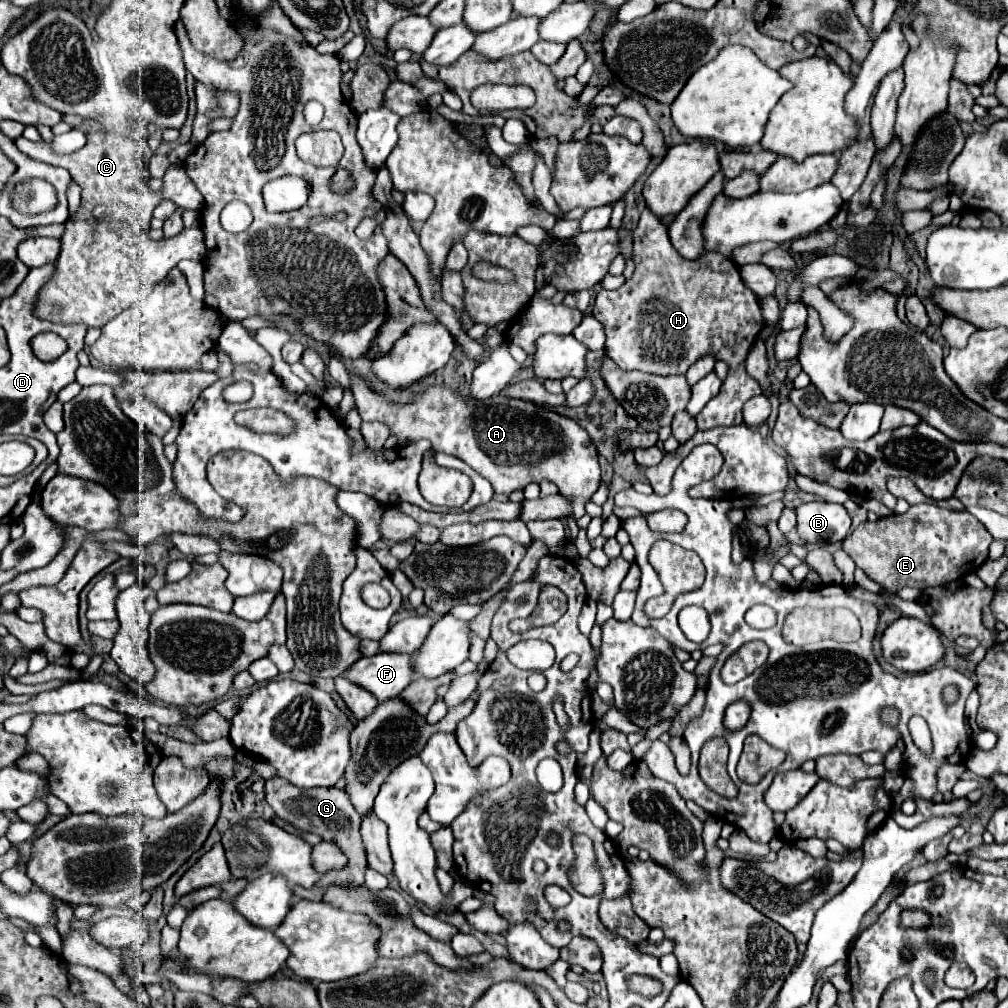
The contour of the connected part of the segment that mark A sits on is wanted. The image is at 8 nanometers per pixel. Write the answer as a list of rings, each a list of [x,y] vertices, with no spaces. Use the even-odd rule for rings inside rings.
[[[352,376],[352,392],[364,422],[378,420],[388,424],[398,438],[398,446],[424,438],[430,440],[434,450],[458,456],[484,476],[492,484],[494,494],[508,496],[530,482],[550,480],[558,486],[562,496],[571,501],[573,516],[582,517],[585,504],[601,484],[598,452],[588,432],[584,432],[578,422],[538,404],[516,398],[508,400],[504,396],[476,402],[454,396],[450,390],[436,386],[418,396],[412,404],[400,406],[396,402],[386,402],[382,396],[370,394],[366,384],[356,376]],[[588,482],[592,482],[592,486],[588,486]]]

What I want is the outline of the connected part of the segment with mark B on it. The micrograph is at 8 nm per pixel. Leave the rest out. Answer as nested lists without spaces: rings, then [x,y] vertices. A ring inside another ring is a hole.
[[[806,502],[796,508],[796,532],[806,544],[838,544],[850,530],[844,506],[830,502]]]

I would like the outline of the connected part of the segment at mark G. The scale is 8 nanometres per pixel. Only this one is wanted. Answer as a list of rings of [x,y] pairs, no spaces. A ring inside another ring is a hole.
[[[274,778],[274,780],[266,782],[266,802],[272,806],[272,810],[278,818],[282,818],[284,822],[288,822],[304,832],[318,830],[318,834],[322,838],[334,842],[348,858],[348,864],[344,868],[324,872],[320,876],[318,884],[314,884],[312,888],[304,889],[295,886],[292,891],[296,898],[320,902],[330,884],[360,886],[364,882],[364,872],[366,872],[368,864],[366,864],[366,850],[362,848],[362,836],[360,836],[362,818],[358,816],[358,812],[354,812],[354,806],[348,800],[348,794],[344,790],[338,790],[338,788],[308,788],[308,790],[304,790],[304,788],[294,788],[294,784],[290,784],[288,780]]]

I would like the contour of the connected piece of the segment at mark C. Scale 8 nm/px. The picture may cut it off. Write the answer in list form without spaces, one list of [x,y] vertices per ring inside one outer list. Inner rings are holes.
[[[92,132],[88,134],[86,146],[70,156],[54,154],[48,142],[30,142],[26,138],[18,138],[16,146],[22,154],[38,162],[50,164],[54,158],[54,166],[66,168],[74,182],[82,188],[80,210],[76,218],[66,222],[66,232],[60,240],[62,252],[56,262],[56,274],[40,290],[36,302],[36,314],[40,318],[62,324],[82,322],[88,328],[104,326],[134,304],[134,296],[138,294],[140,286],[134,284],[132,278],[146,278],[146,286],[150,288],[160,282],[180,260],[204,258],[206,248],[200,227],[184,228],[180,236],[170,240],[150,240],[146,236],[146,230],[150,228],[148,204],[158,204],[158,198],[178,198],[176,192],[182,192],[182,198],[200,198],[202,202],[202,194],[198,188],[194,188],[182,166],[164,164],[164,154],[156,152],[150,158],[150,174],[154,178],[164,176],[162,188],[154,192],[148,188],[136,168],[136,146],[128,134]]]

